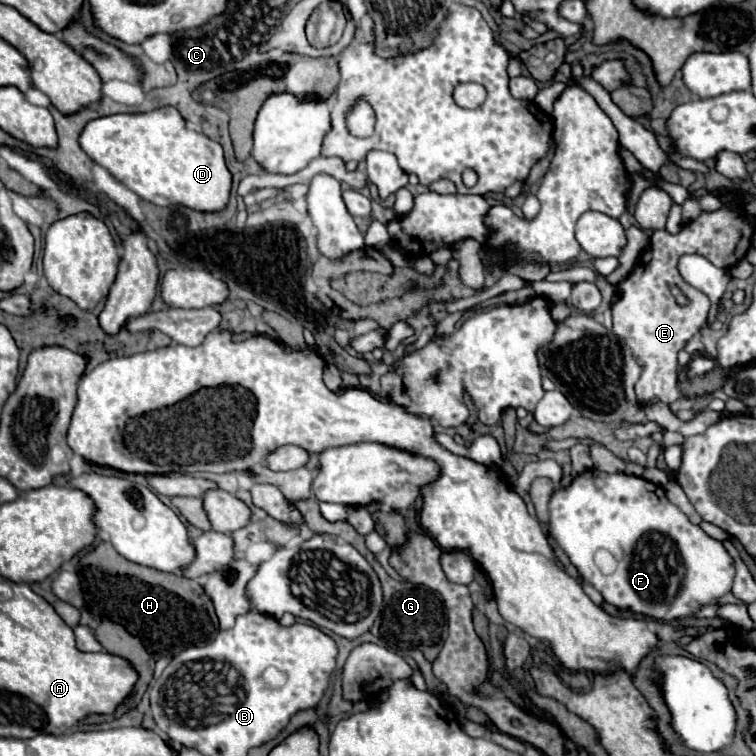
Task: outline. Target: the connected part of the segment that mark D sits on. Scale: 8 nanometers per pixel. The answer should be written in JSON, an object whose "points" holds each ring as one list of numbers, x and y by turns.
{"points":[[163,106,143,114,111,114,89,120,79,134,79,146,95,164,103,166,113,178,123,182,131,192,151,204,181,204,199,212,215,212,223,210,229,200,231,172,225,166,221,144,195,130,187,130,183,116,173,106]]}

